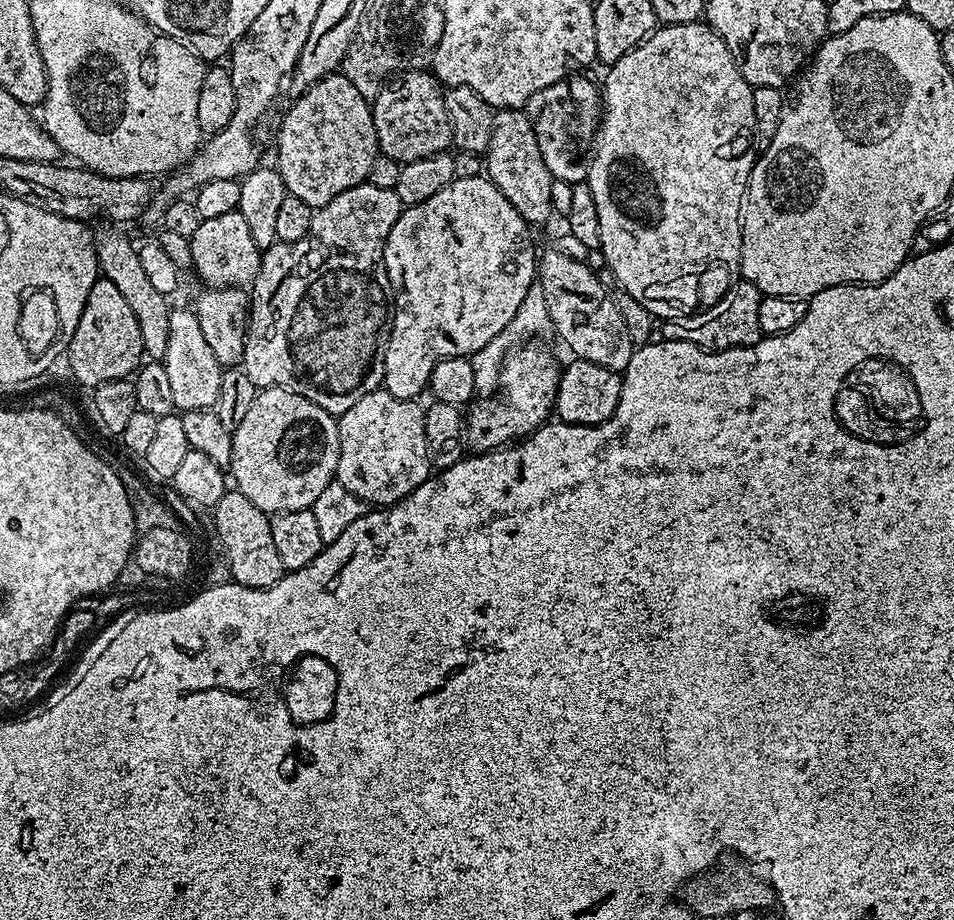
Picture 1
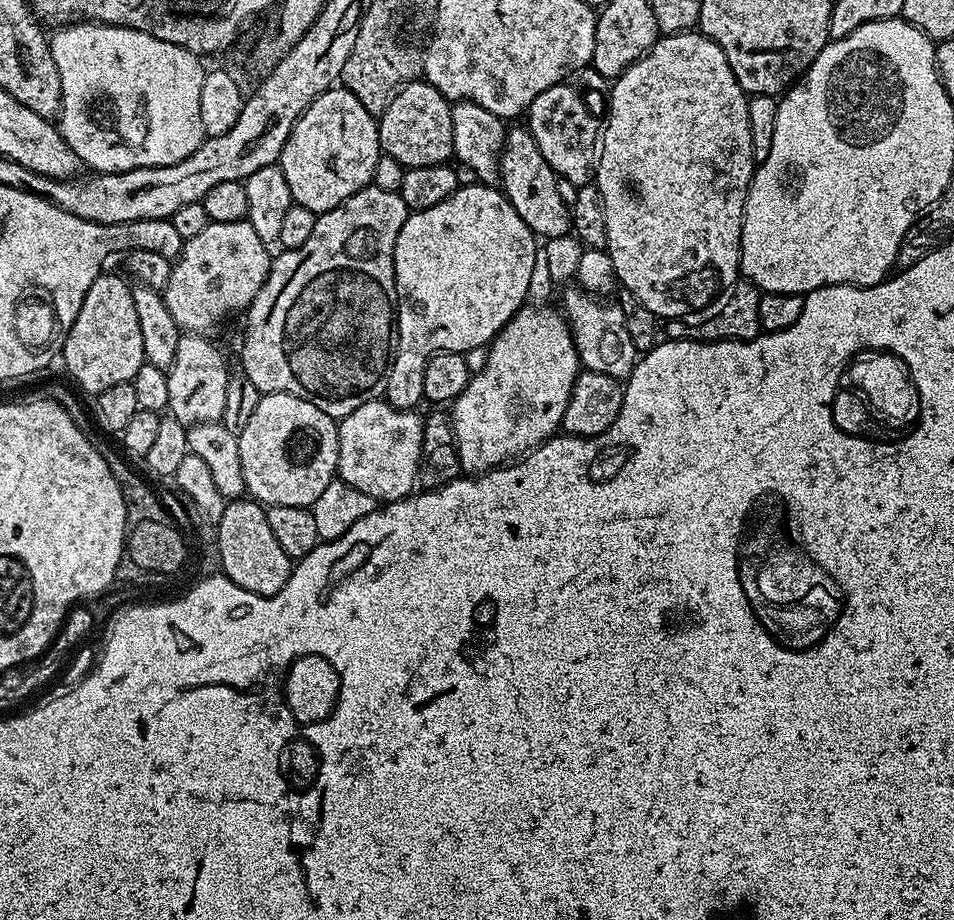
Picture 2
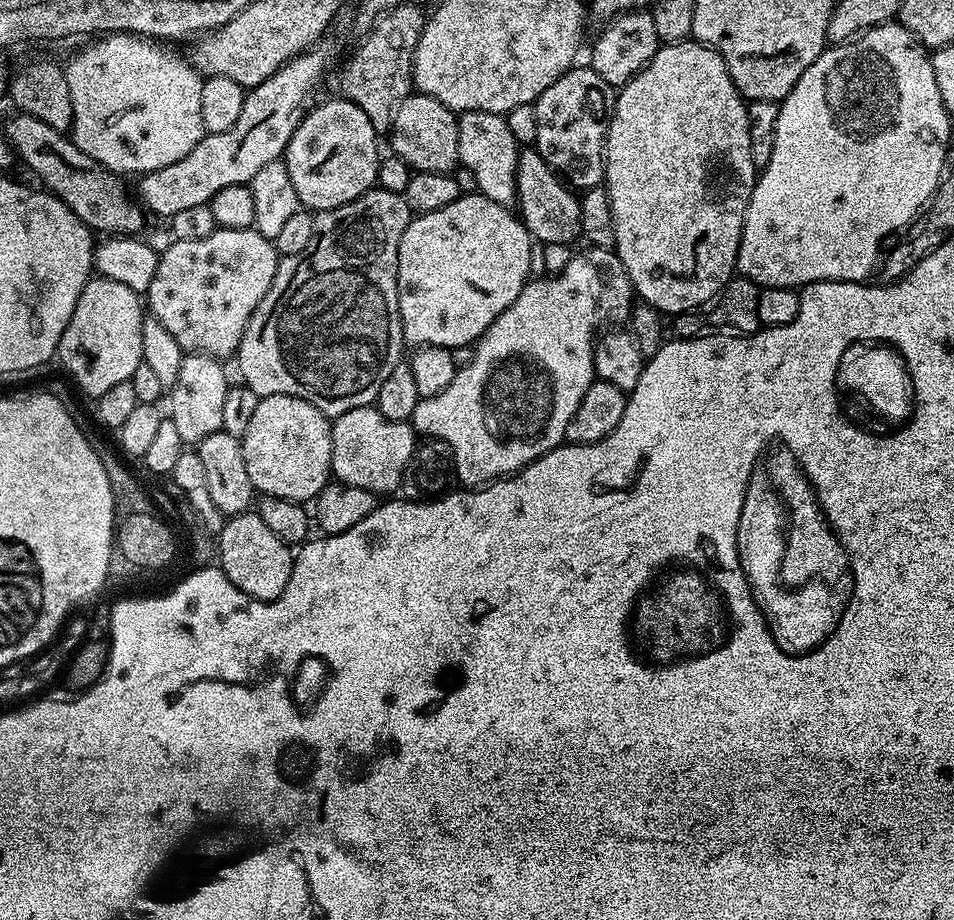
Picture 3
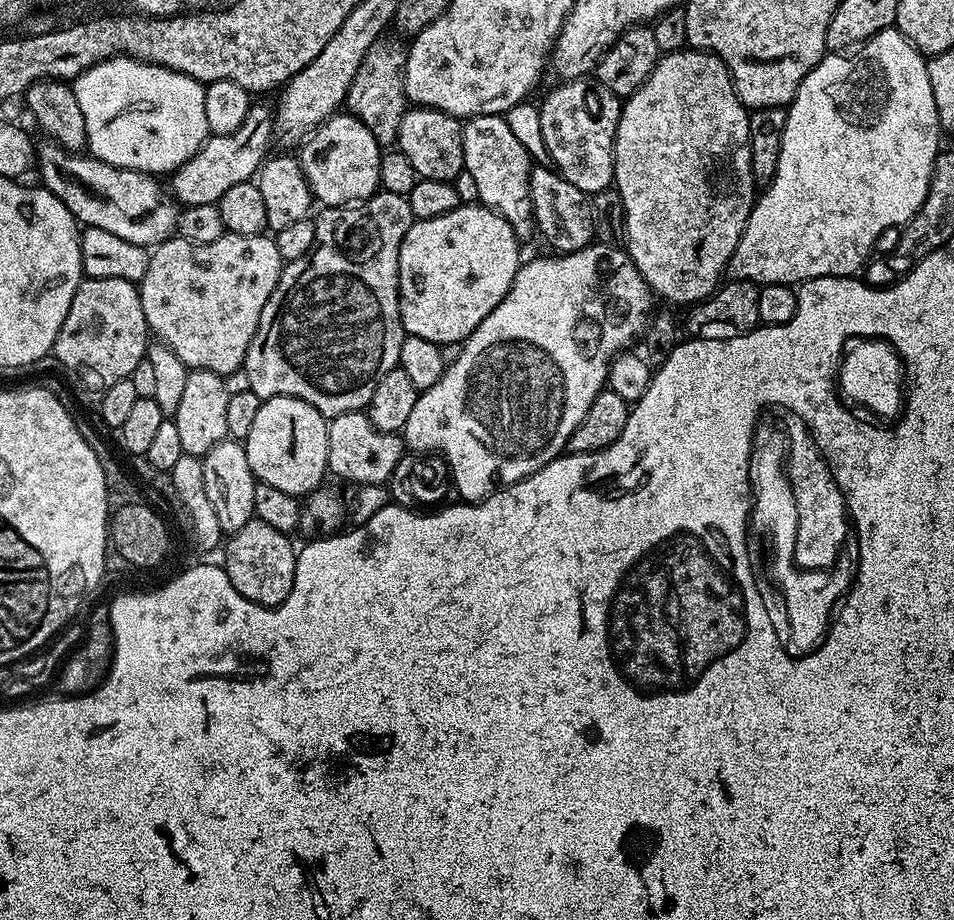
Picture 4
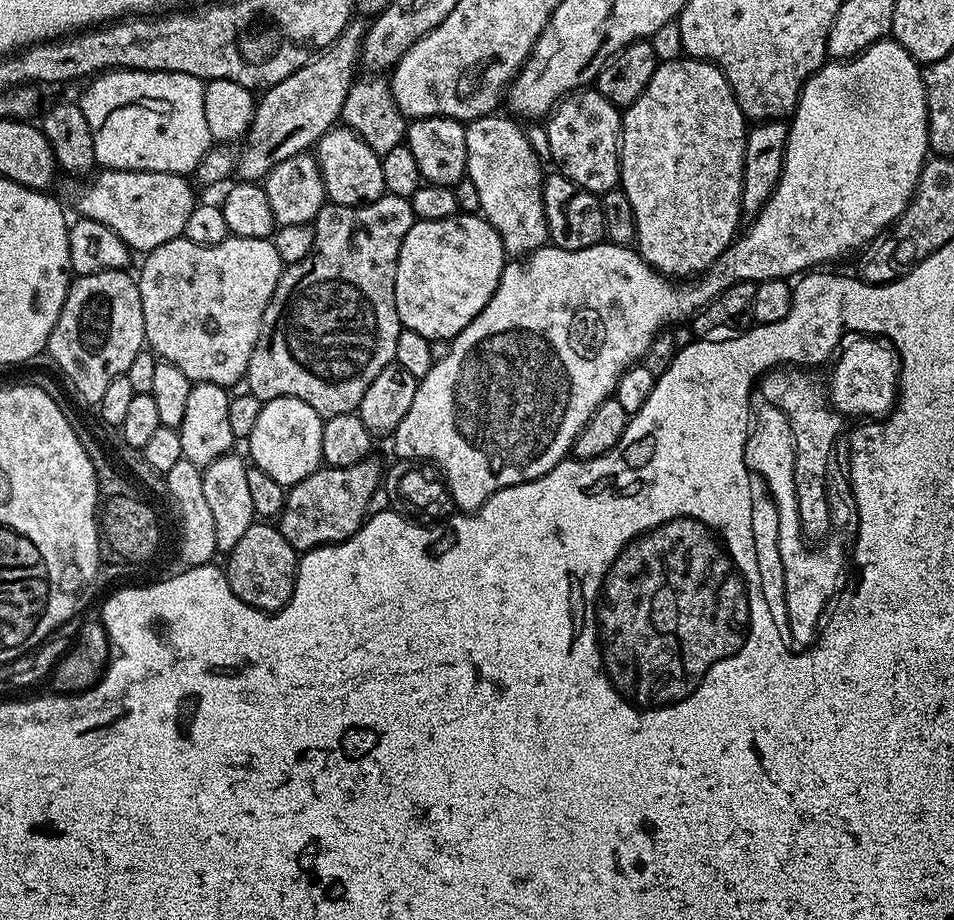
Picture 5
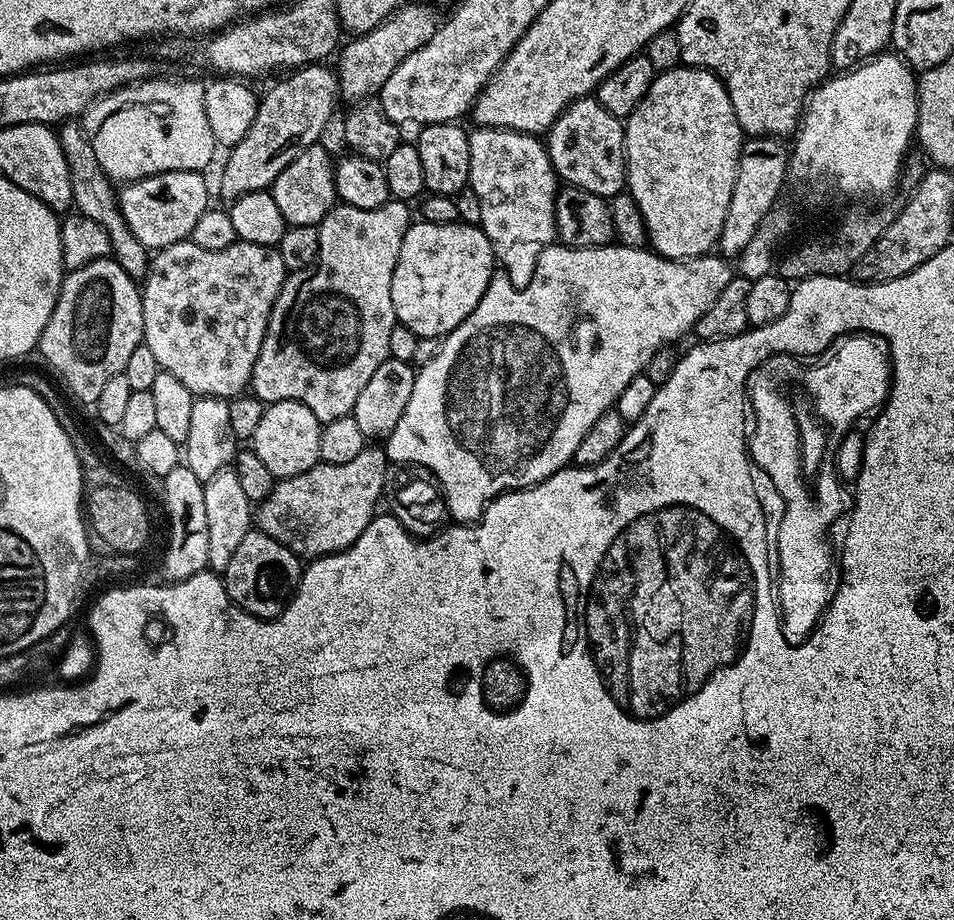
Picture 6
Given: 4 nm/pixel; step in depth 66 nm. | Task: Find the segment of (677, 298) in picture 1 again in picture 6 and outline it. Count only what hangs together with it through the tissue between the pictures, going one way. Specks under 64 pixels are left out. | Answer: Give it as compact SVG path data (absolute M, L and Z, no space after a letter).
M681 66L657 75L656 81L653 82L646 94L646 98L642 98L642 102L638 102L638 106L626 118L624 125L624 156L628 159L626 191L634 198L638 210L642 210L642 218L648 227L648 244L651 251L671 260L693 260L696 256L709 255L717 247L722 232L722 222L726 222L726 210L730 206L730 194L734 194L740 150L745 139L744 133L738 126L734 106L730 106L730 94L726 90L726 86L714 73L707 72L704 68Z

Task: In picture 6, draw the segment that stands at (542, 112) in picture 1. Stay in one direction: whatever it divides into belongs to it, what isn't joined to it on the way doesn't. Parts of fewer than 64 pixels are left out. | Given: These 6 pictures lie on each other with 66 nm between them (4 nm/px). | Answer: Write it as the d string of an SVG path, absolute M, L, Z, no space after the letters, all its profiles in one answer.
M594 98L575 100L552 123L546 133L546 147L552 169L565 185L590 190L605 198L625 191L628 159L624 156L624 125L619 116L610 114Z

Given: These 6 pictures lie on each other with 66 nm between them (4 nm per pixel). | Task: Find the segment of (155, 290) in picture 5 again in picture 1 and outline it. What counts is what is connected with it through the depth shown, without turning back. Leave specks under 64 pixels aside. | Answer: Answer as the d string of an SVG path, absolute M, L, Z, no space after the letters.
M239 210L230 214L221 214L219 218L201 220L198 230L194 230L189 240L190 253L193 255L195 274L205 280L209 288L241 288L255 281L260 269L262 249L254 242L246 218Z

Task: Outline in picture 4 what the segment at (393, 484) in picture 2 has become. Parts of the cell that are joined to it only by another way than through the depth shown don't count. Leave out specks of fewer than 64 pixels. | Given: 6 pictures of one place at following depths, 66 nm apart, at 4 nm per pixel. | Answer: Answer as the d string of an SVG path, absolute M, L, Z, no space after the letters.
M367 411L338 414L328 420L328 472L349 480L352 486L387 485L398 462L406 455L406 445L397 433L383 432L370 422Z

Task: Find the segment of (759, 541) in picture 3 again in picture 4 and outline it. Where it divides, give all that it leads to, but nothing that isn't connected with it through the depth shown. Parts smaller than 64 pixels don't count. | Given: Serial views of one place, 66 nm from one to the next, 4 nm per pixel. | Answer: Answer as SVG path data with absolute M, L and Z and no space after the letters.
M757 423L756 433L752 435L752 453L748 467L750 524L755 531L757 528L758 531L765 532L772 543L772 576L784 595L784 612L788 615L787 647L796 656L809 656L824 643L834 609L841 603L849 587L850 576L840 566L825 571L797 567L795 534L798 531L798 513L785 472L786 436L781 429L779 432L774 425L764 423Z

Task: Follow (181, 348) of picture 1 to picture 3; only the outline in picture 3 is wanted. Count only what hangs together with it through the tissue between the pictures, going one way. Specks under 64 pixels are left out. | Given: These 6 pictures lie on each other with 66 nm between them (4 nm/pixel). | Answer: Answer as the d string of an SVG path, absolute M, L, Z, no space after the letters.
M203 352L185 355L182 370L178 370L178 382L170 389L167 411L186 446L198 446L202 438L210 438L210 434L222 429L222 410L230 381L220 364L223 363L217 357L205 356Z

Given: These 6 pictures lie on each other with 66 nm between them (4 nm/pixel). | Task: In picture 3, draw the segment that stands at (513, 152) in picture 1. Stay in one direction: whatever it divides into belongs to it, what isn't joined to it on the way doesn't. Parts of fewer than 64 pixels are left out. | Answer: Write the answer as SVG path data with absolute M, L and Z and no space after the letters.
M528 146L521 151L516 167L516 204L518 215L523 220L526 230L532 235L533 241L540 241L545 246L551 244L568 244L571 240L580 240L580 196L557 173L552 167L536 153L535 147Z

